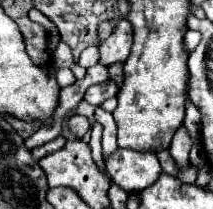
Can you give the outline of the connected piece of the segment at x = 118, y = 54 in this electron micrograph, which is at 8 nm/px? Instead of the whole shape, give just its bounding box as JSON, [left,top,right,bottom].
[99,19,133,67]

